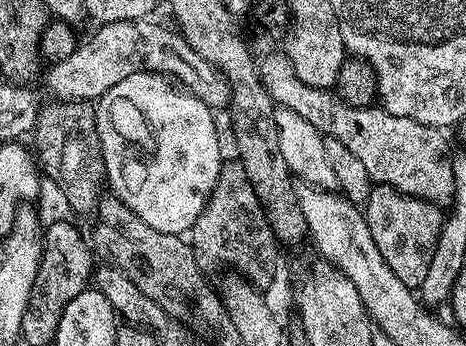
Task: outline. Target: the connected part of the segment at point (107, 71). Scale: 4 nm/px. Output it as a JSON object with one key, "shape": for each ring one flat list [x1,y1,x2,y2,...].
{"shape":[[153,19,121,20,102,24,90,41,79,43,78,49,64,62,49,65,44,72,46,88,58,102,96,102,116,82,132,78,137,72,158,72,200,98,212,110,225,109,230,102,230,84,225,74,196,54,178,30,153,24]]}

